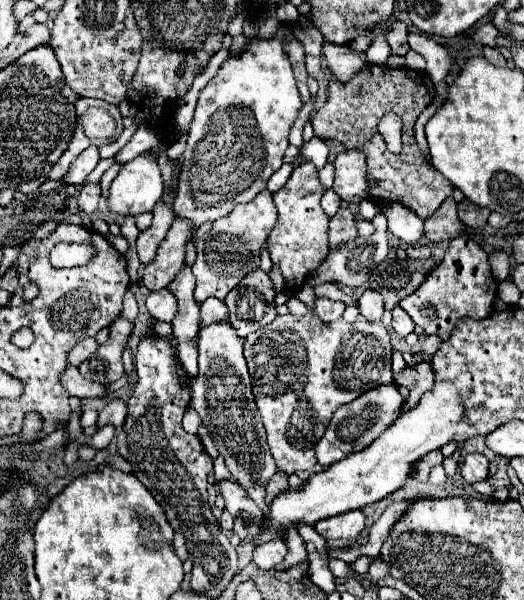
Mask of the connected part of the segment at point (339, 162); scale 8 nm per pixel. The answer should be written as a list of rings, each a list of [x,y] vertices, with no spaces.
[[[345,149],[335,161],[335,193],[347,203],[359,203],[369,195],[367,191],[367,165],[361,149]]]

